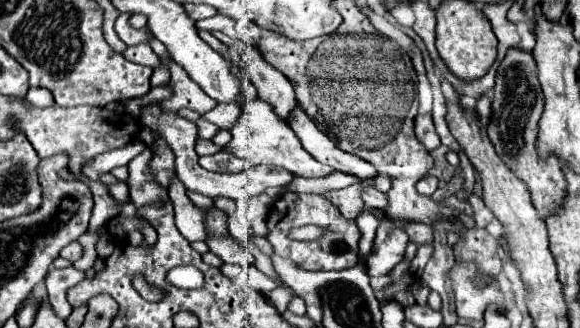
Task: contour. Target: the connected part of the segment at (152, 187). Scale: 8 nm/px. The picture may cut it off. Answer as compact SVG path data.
M144 149L140 155L136 155L128 163L130 177L128 177L126 185L130 189L130 199L136 209L168 201L168 189L156 181L150 161L152 161L152 151Z

